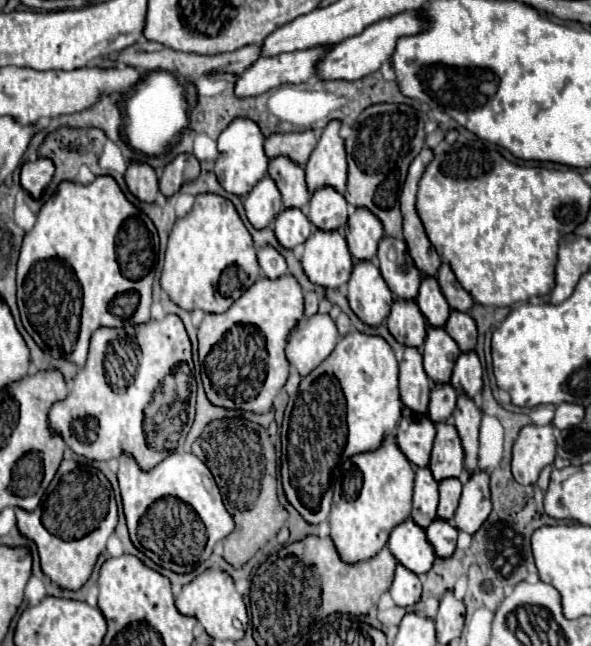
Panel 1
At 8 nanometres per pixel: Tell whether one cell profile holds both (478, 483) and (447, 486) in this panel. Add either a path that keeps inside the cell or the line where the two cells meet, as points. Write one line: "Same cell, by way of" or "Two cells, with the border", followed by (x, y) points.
Two cells, with the border (451, 521), (452, 518), (455, 516), (455, 511), (457, 510), (457, 507), (459, 506), (459, 501), (461, 500), (463, 485)

